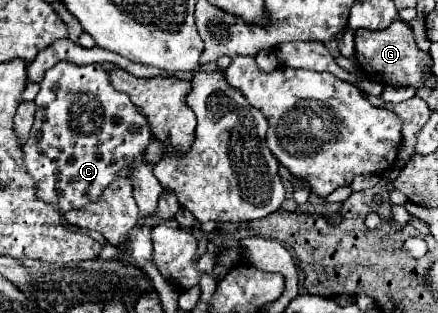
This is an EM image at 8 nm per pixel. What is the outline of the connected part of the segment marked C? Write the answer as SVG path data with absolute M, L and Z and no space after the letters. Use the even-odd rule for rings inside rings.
M69 61L57 63L45 73L41 91L35 97L35 105L35 123L31 127L27 143L23 145L23 161L29 169L29 175L37 181L37 197L41 197L41 201L49 205L55 205L61 215L71 209L81 209L83 205L89 205L89 201L97 201L97 197L101 197L101 193L113 183L113 179L117 179L119 171L127 169L133 159L139 157L145 147L155 141L147 117L131 103L127 93L113 89L107 71L97 63L83 67ZM75 103L81 105L79 115L73 111Z

